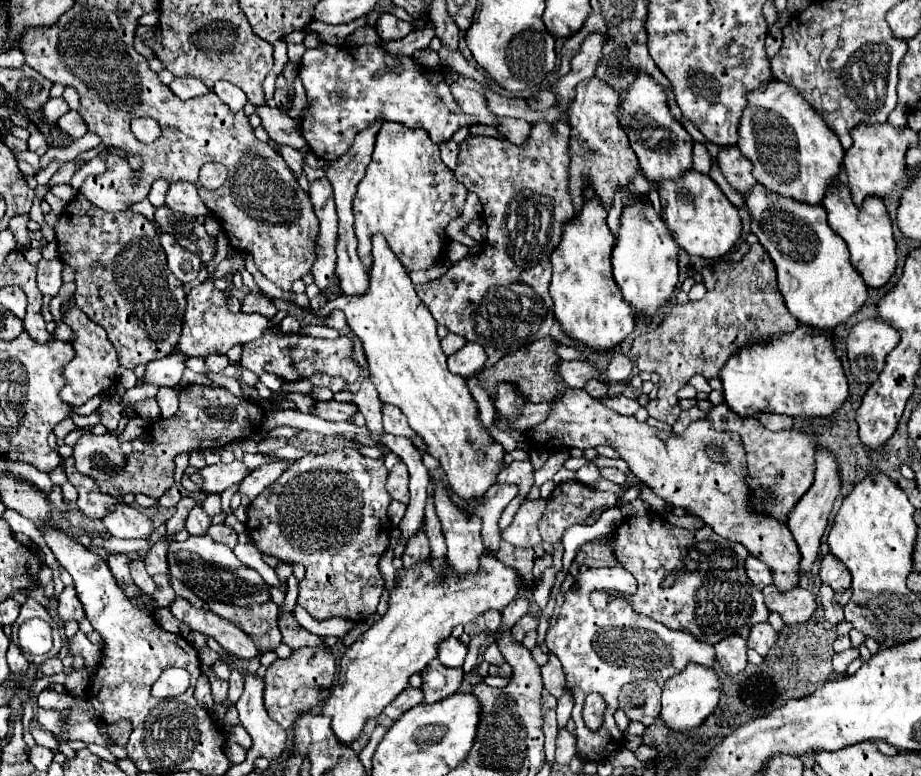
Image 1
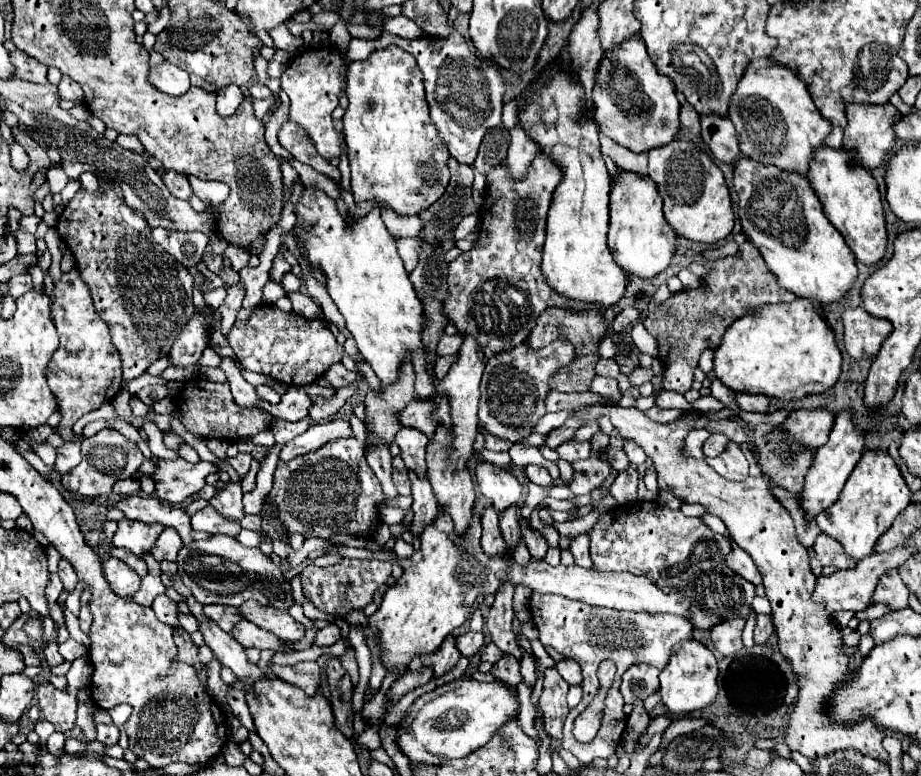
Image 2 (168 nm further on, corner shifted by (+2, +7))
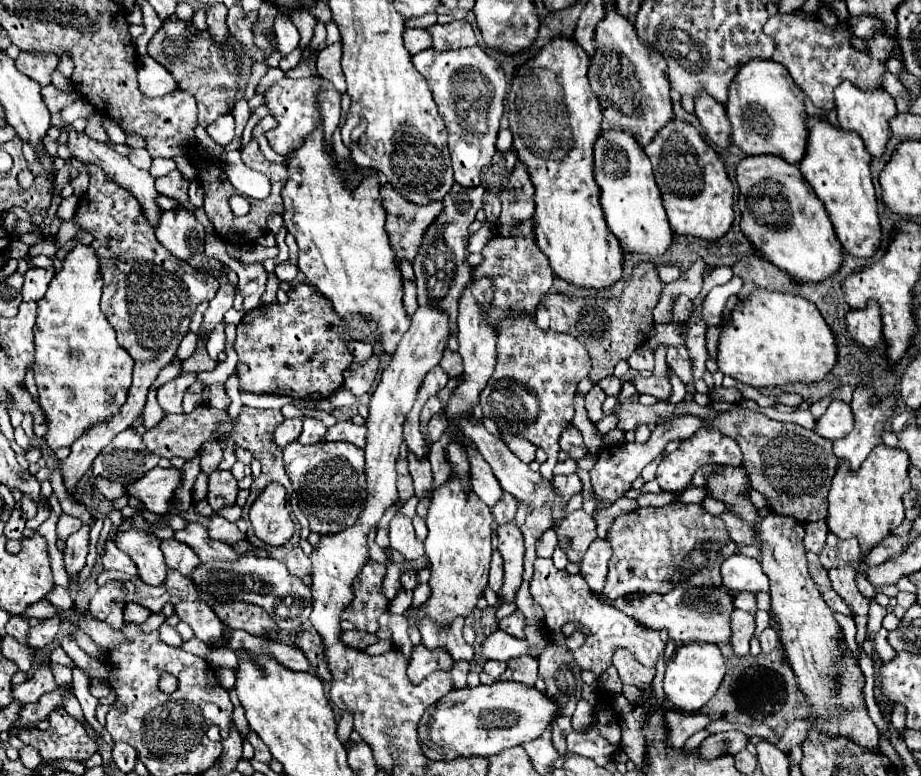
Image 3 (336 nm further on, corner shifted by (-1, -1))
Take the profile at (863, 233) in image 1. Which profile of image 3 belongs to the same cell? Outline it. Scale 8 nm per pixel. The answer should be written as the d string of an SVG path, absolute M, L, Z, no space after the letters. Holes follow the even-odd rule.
M809 117L807 127L807 153L799 163L799 169L807 183L813 187L815 195L823 201L845 253L849 253L851 257L869 259L877 253L883 239L877 213L877 195L869 169L871 155L867 153L857 133L835 129L833 125L817 117Z

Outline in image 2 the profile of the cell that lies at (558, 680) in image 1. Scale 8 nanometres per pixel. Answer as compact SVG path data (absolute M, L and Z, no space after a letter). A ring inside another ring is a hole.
M556 669L544 671L544 691L540 695L540 709L544 713L544 727L552 739L562 739L564 717L570 711L566 705L568 683Z

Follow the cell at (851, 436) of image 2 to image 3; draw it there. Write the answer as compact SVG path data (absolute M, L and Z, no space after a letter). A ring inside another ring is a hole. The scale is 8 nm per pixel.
M867 377L865 383L859 385L859 387L855 389L855 393L853 393L853 401L851 401L851 411L853 411L853 417L855 417L855 427L853 427L853 431L851 431L847 437L837 439L837 441L833 443L833 453L835 453L835 457L841 459L841 461L849 461L849 469L851 469L851 471L857 471L857 469L861 467L861 463L867 459L867 455L873 451L873 447L877 447L877 445L883 443L881 435L883 435L885 423L887 423L887 419L893 417L895 395L883 399L883 401L877 403L875 407L869 405L869 399L871 399L871 397L873 397L871 377Z

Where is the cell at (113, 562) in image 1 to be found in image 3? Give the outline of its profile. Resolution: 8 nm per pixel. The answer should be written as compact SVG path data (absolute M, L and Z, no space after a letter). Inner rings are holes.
M109 581L93 595L89 603L89 611L109 623L113 629L123 625L123 609L125 609L125 585L121 581Z

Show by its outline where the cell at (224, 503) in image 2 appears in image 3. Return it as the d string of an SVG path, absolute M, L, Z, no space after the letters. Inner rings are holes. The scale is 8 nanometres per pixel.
M217 469L209 479L215 479L213 483L209 481L209 495L207 495L207 501L213 507L213 511L219 513L225 507L233 507L239 493L239 485L233 473Z

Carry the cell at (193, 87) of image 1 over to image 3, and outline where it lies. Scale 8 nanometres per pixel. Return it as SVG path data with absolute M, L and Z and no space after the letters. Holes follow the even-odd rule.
M149 55L139 57L137 69L139 69L139 89L143 95L163 97L173 91L179 91L177 81L173 81L173 75L161 63L153 61L153 57Z

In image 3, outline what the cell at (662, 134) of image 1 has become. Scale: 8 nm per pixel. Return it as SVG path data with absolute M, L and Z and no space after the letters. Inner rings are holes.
M609 7L605 19L597 25L595 41L597 51L589 67L589 83L601 103L603 129L629 131L635 141L645 147L673 119L665 59L661 53L645 47L639 41L635 27L623 15L619 15L615 7Z

